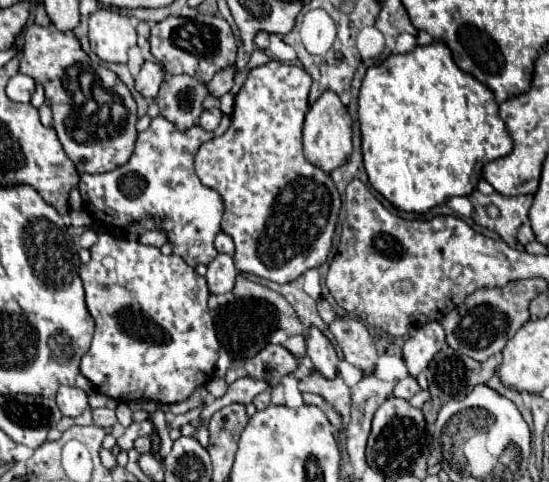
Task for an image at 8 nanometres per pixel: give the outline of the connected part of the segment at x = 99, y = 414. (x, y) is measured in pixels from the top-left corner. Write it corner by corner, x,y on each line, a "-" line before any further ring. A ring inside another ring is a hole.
95,408
95,410
93,410
93,424
99,426
99,428
111,428
113,424
117,424
115,410
109,410
109,408

